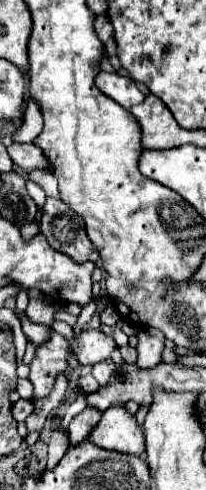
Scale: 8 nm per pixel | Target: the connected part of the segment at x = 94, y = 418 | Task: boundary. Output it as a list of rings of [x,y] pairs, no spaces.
[[[85,409],[83,413],[79,413],[69,423],[69,429],[67,429],[67,437],[69,437],[71,447],[85,441],[87,435],[93,431],[93,425],[99,423],[99,419],[101,419],[101,413],[97,409]]]

